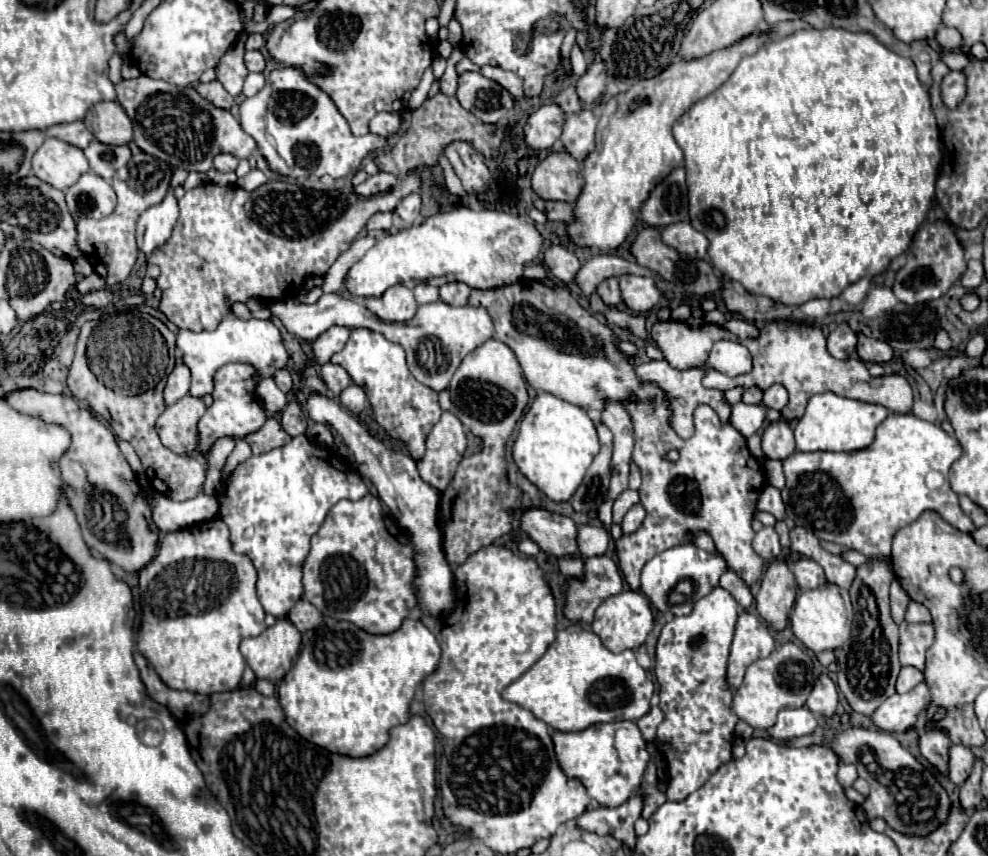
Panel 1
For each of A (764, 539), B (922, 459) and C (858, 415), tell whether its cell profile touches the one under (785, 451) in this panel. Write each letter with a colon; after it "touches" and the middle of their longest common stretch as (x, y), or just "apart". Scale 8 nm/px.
A: apart
B: touches (789, 456)
C: touches (794, 437)

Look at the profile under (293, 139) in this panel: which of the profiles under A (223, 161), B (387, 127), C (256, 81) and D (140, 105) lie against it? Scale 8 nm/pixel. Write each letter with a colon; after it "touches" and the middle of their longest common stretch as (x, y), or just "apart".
A: apart
B: touches (380, 135)
C: touches (257, 92)
D: touches (247, 132)

